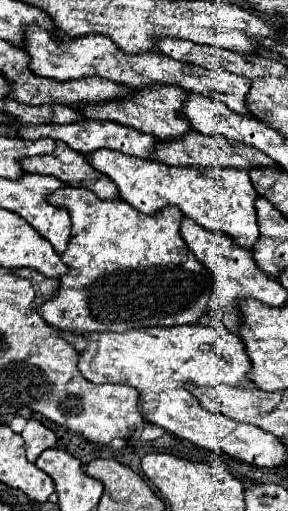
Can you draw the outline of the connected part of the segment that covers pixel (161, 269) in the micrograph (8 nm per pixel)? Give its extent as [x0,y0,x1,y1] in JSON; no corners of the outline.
[38,187,214,335]

